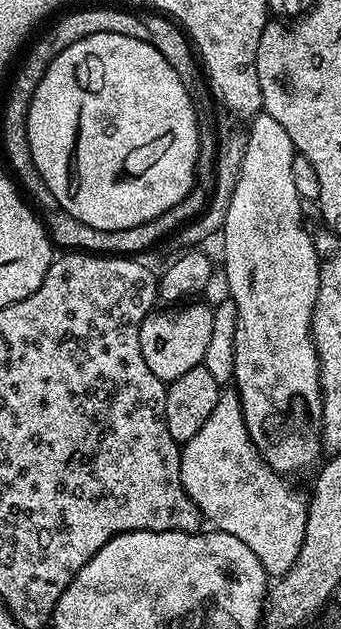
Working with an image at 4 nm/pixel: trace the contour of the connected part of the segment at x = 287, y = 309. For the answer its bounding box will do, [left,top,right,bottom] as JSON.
[222,111,324,475]

